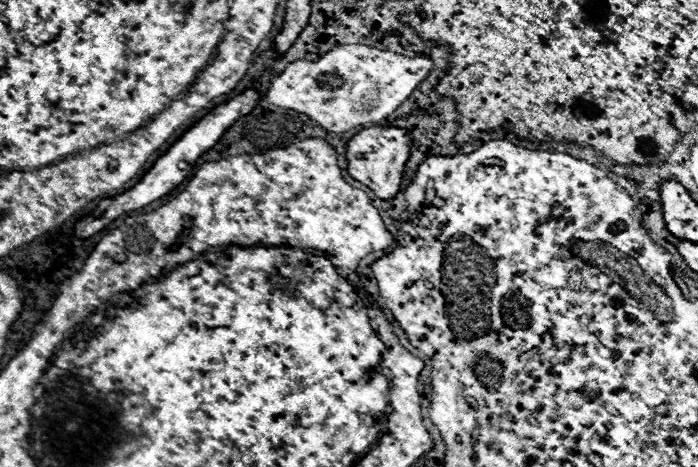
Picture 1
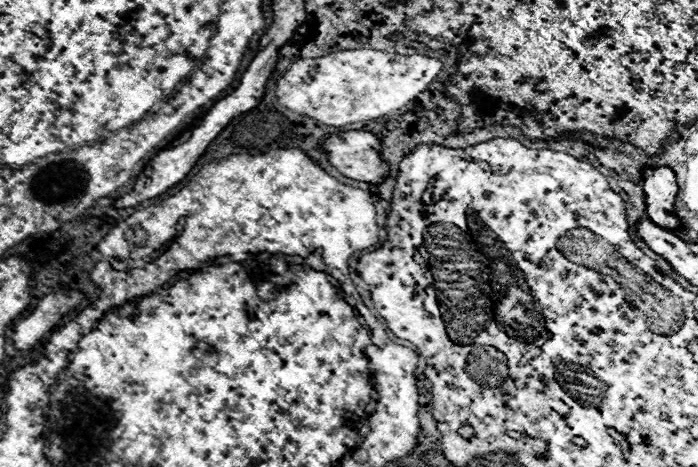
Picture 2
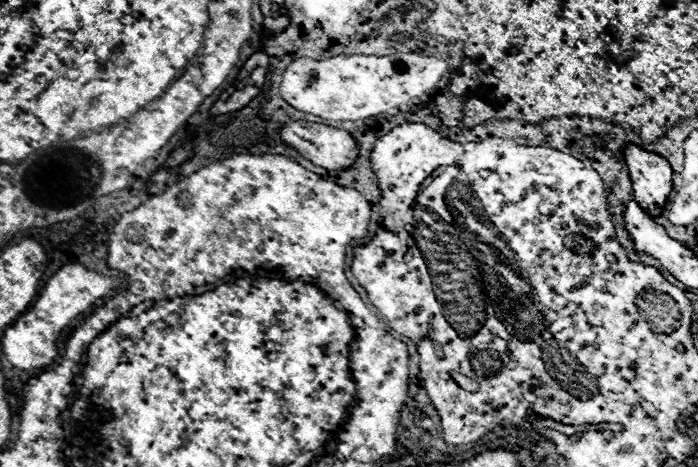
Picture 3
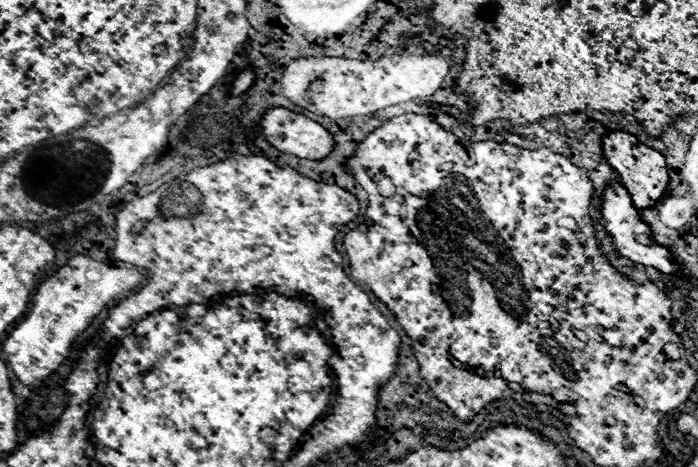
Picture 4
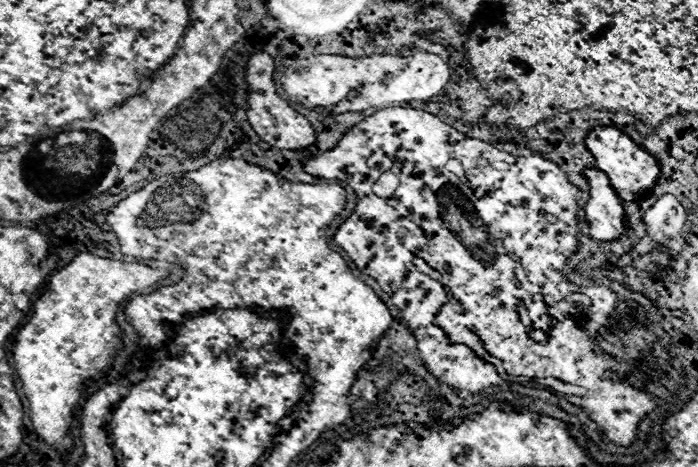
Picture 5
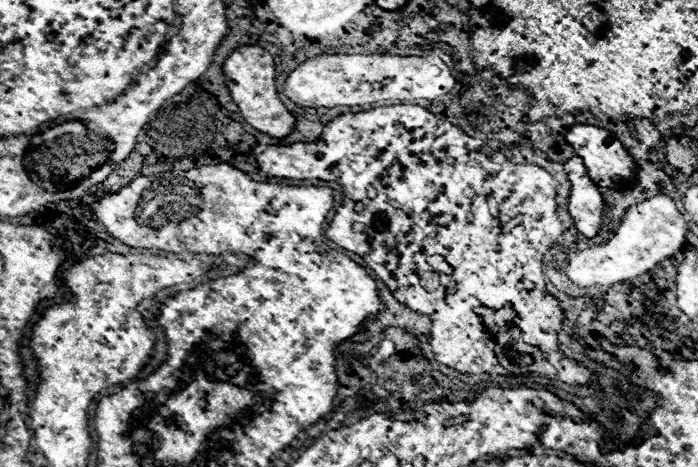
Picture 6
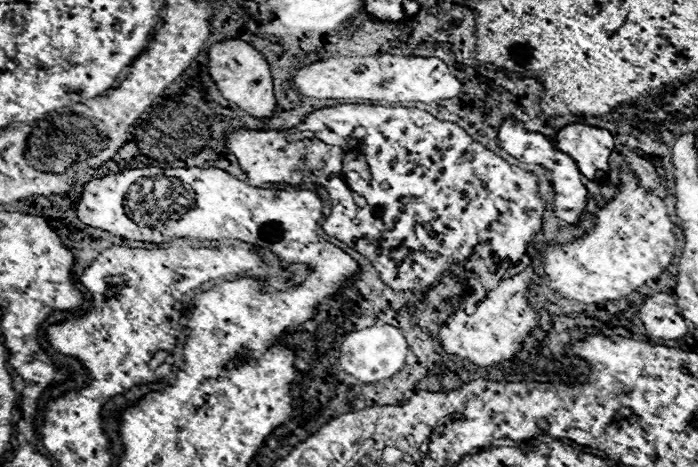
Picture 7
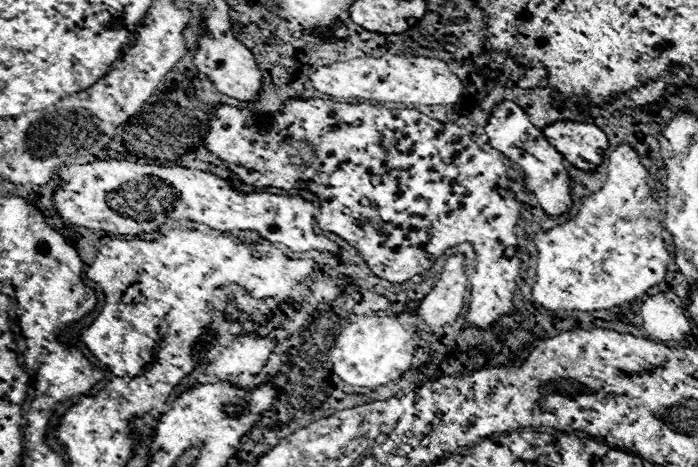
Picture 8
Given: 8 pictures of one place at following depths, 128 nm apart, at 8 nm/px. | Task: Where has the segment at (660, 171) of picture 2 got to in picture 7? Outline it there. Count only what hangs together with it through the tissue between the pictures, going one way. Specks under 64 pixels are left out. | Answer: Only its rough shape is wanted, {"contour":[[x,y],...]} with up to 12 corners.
{"contour":[[568,124],[558,150],[594,180],[608,172],[614,138],[608,130]]}

